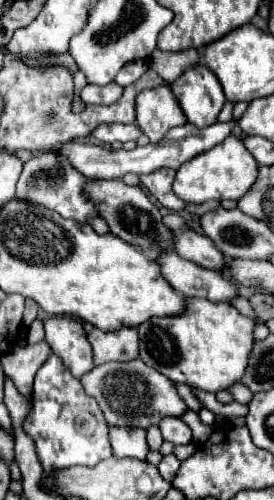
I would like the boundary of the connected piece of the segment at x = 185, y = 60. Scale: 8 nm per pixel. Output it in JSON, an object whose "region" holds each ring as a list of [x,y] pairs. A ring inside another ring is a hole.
{"region":[[[190,48],[190,52],[162,52],[156,50],[150,56],[150,68],[154,68],[164,80],[174,82],[182,72],[194,64],[200,64],[200,54]]]}

